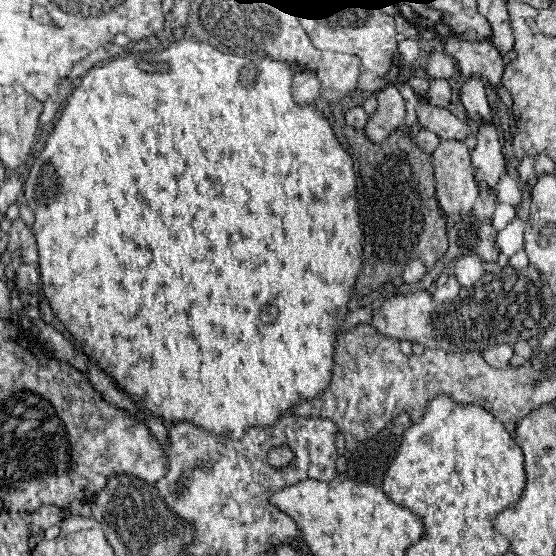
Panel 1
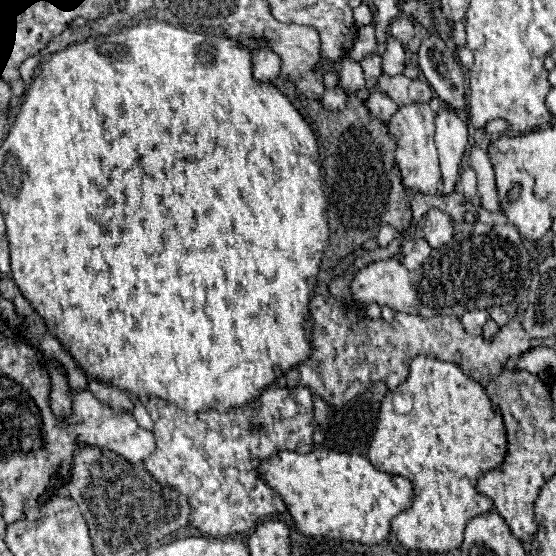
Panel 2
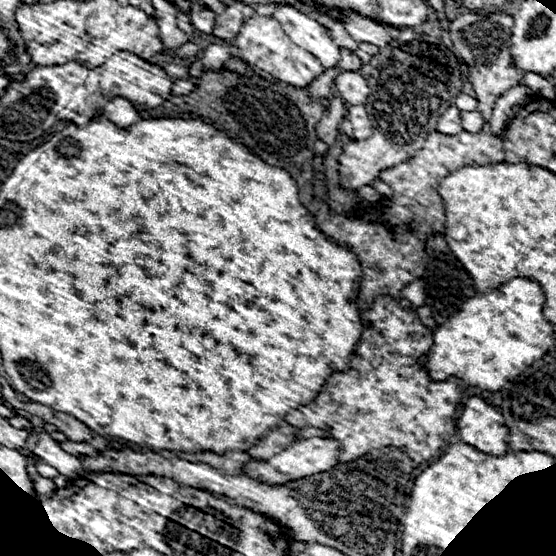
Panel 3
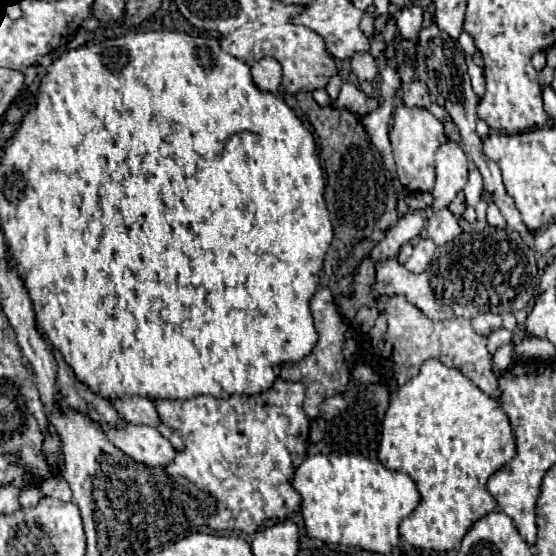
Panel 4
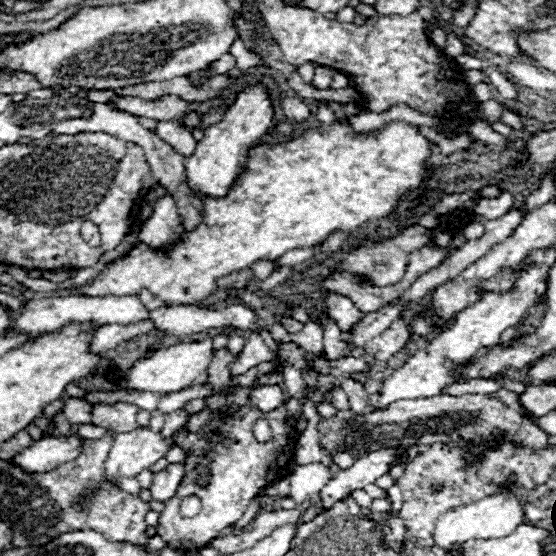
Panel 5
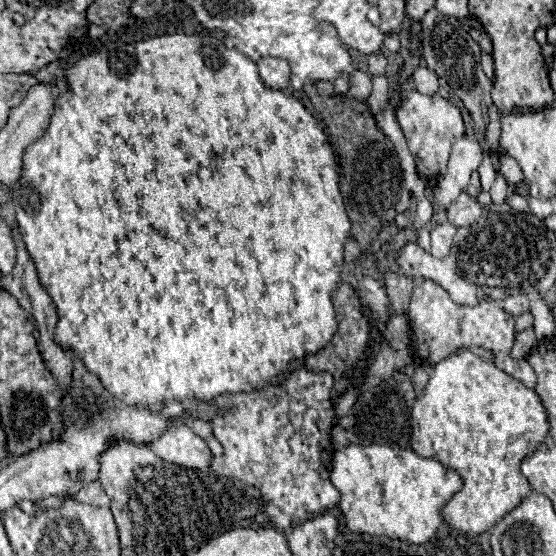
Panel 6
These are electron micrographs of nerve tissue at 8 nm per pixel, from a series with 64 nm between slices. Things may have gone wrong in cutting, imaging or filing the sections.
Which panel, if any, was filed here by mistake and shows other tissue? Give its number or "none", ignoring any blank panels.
5

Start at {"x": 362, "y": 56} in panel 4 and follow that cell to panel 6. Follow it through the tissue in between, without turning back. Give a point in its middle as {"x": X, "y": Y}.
{"x": 377, "y": 61}

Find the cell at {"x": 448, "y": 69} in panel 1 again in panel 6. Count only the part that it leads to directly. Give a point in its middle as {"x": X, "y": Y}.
{"x": 424, "y": 0}

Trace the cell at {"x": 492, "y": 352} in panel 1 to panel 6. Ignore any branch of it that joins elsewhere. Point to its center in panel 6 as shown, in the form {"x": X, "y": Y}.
{"x": 515, "y": 305}

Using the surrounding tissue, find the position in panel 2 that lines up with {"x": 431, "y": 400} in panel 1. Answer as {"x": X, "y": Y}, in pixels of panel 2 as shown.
{"x": 405, "y": 365}

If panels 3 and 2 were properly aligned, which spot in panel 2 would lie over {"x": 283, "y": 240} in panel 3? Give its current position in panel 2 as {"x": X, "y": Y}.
{"x": 279, "y": 277}

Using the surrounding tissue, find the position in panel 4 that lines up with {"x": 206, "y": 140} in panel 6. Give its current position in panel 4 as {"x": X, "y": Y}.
{"x": 194, "y": 142}

